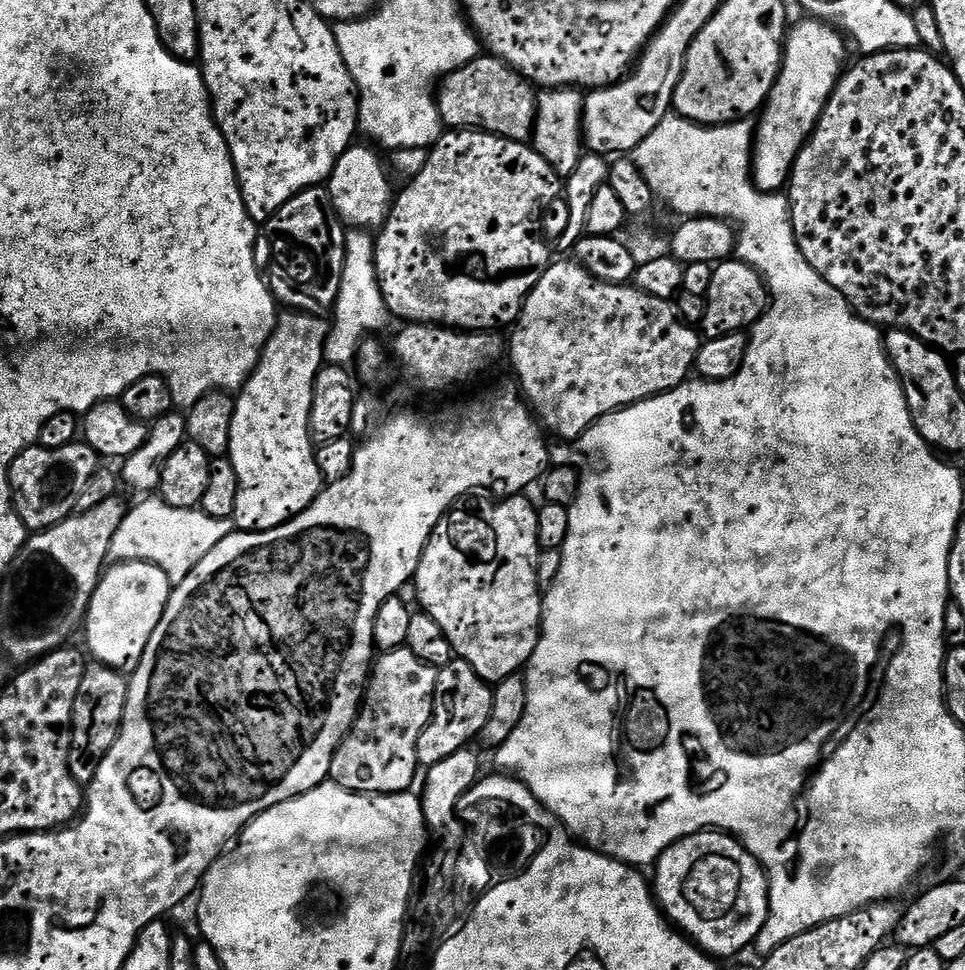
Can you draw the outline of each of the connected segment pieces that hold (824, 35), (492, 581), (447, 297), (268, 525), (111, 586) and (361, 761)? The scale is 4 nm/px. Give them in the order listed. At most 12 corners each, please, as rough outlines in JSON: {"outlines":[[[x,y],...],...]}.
{"outlines":[[[793,23],[759,113],[756,187],[780,192],[846,71],[841,29]],[[453,507],[419,607],[493,686],[523,673],[544,602],[538,508]],[[448,130],[374,268],[391,315],[507,329],[554,255],[562,177]],[[277,319],[235,397],[241,532],[290,522],[325,487],[310,434],[330,328]],[[113,563],[82,636],[135,670],[173,587],[157,564]],[[407,646],[373,663],[331,783],[413,787],[437,669]]]}

